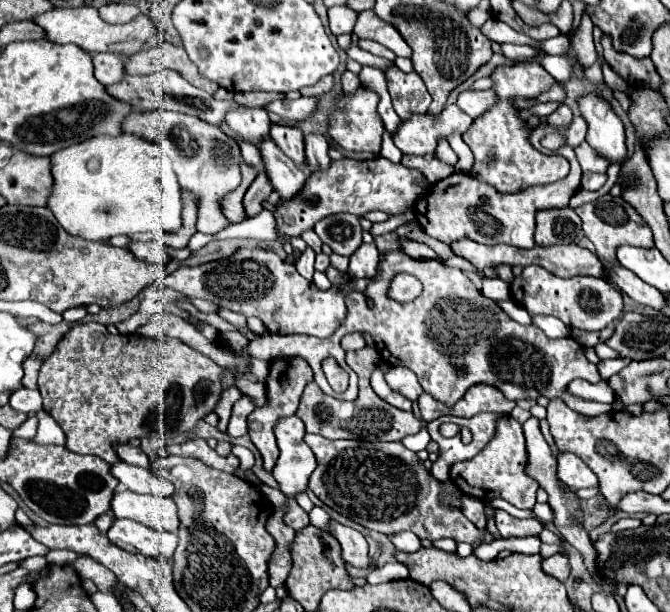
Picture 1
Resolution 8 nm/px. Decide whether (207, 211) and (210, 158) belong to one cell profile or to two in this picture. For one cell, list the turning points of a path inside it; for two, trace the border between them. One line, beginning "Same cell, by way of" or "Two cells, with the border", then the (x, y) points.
Same cell, by way of (210, 185)

